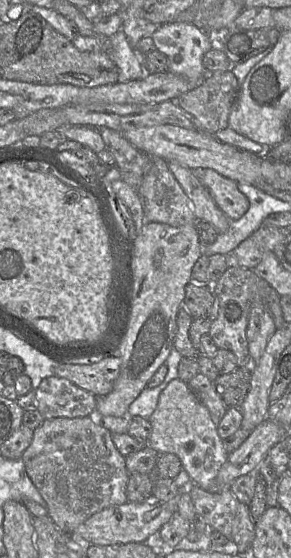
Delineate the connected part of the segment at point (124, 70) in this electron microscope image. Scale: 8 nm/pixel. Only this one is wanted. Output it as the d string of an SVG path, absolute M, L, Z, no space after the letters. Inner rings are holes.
M122 29L110 37L111 48L108 53L110 59L119 69L118 82L125 83L142 79L146 75L145 68L139 62L139 52L133 49Z

